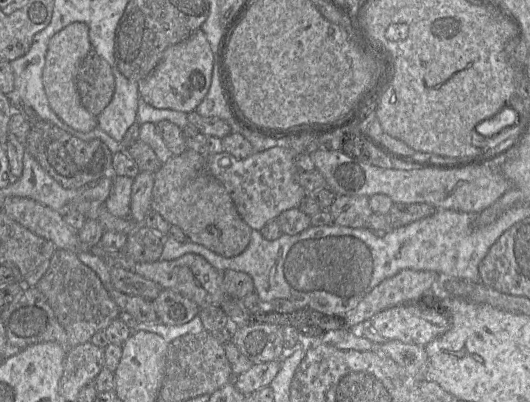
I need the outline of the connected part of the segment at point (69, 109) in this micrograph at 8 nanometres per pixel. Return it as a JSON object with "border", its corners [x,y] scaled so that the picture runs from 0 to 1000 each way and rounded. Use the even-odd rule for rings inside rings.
{"border":[[[151,55],[136,57],[92,100],[79,177],[79,204],[96,271],[115,301],[149,328],[170,328],[185,313],[183,291],[157,264],[143,214],[149,164],[172,124],[166,65]]]}

